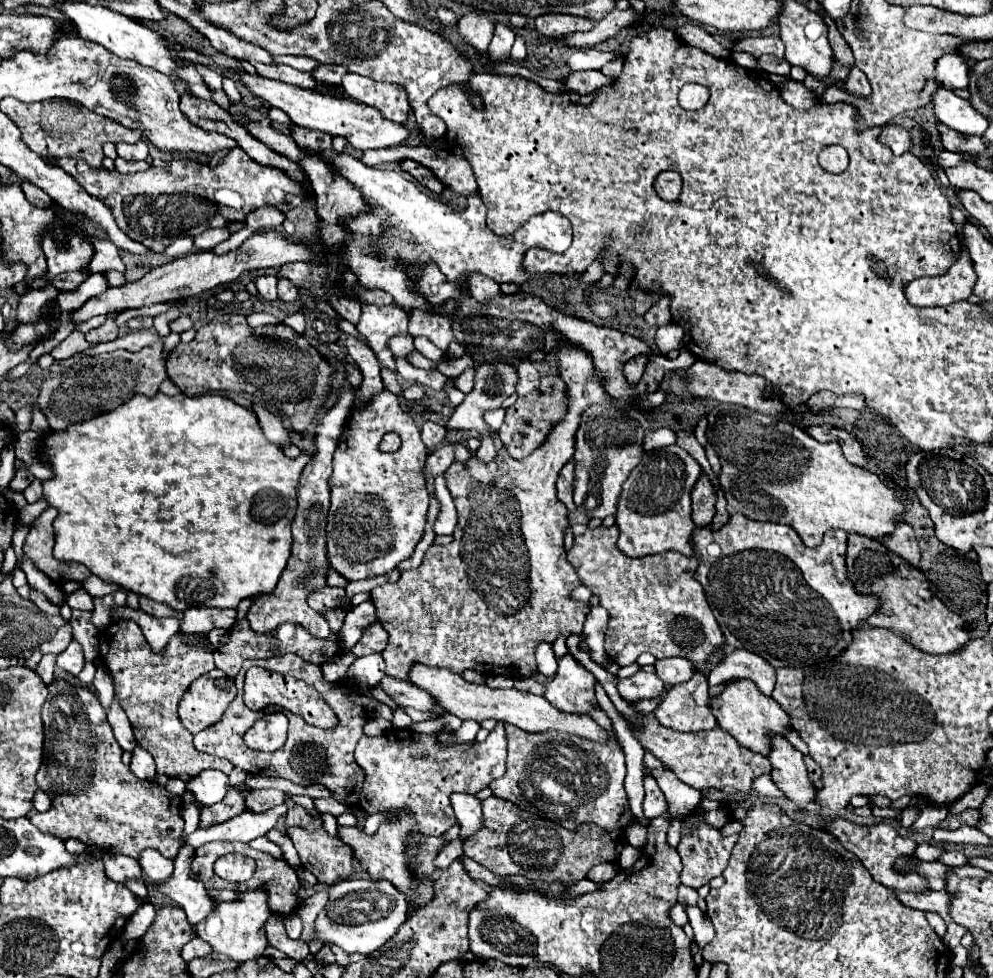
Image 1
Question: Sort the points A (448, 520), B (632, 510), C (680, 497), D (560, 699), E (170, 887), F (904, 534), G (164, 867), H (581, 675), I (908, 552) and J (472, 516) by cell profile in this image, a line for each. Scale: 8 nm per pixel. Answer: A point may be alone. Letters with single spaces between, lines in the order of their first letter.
A
B C
D H
E
F I
G
J

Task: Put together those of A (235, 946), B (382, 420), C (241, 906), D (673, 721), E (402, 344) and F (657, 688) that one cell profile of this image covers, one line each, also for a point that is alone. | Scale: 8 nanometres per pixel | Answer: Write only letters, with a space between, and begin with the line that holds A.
A C
B
D
E
F

